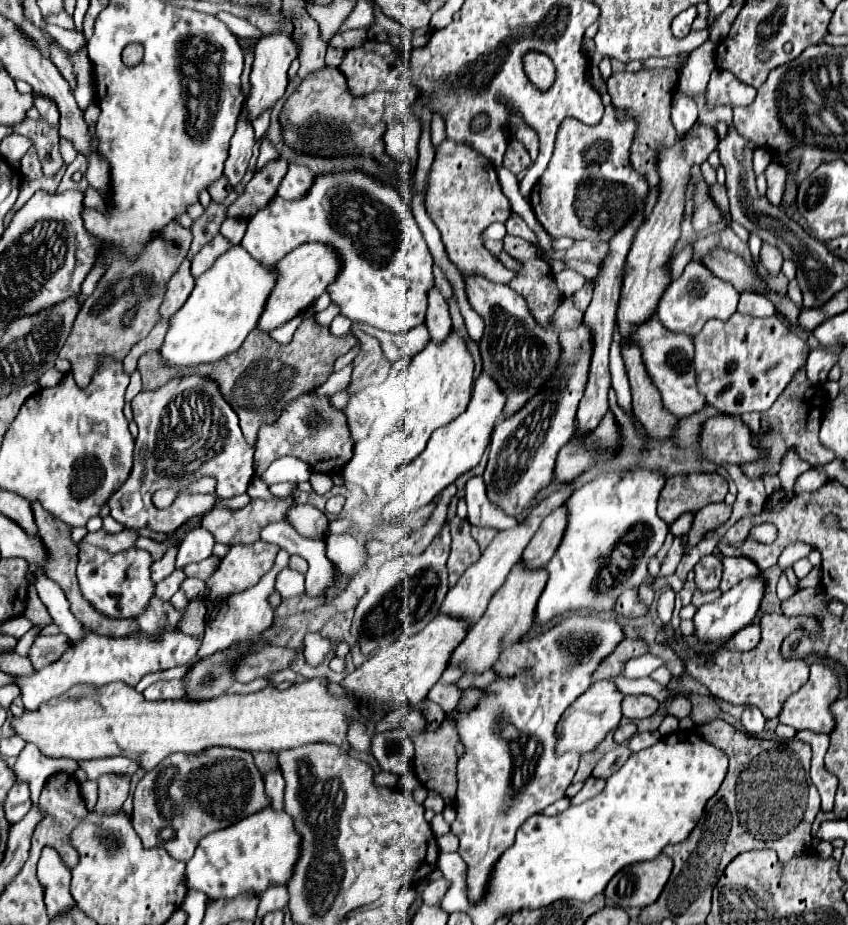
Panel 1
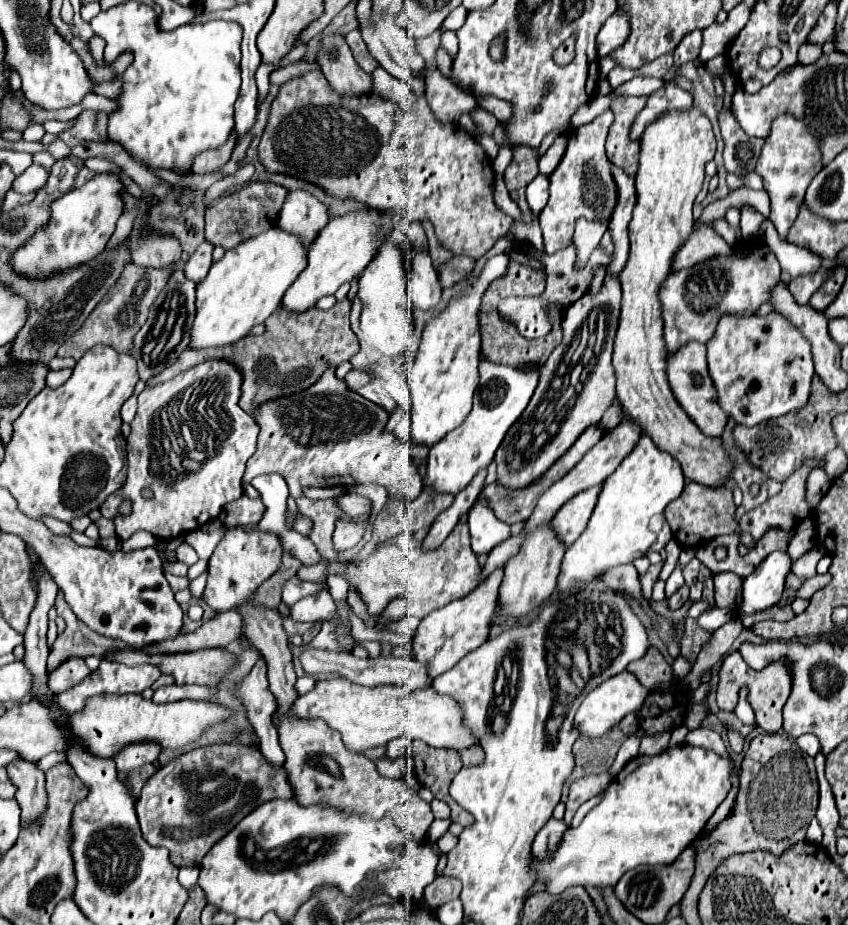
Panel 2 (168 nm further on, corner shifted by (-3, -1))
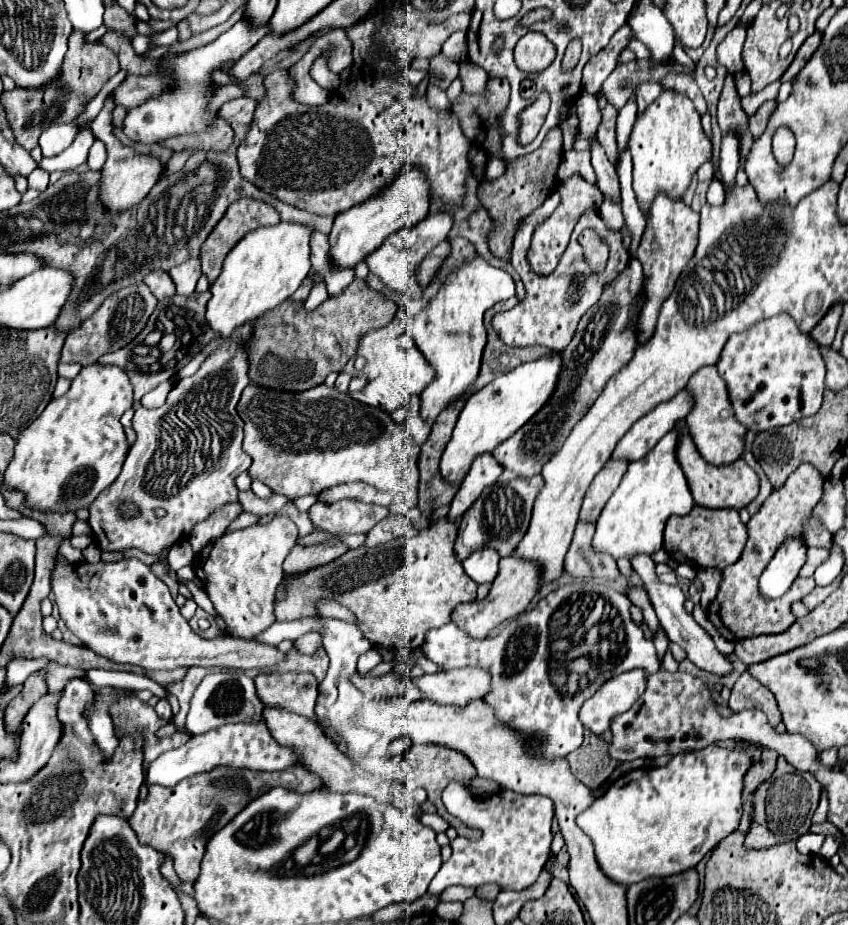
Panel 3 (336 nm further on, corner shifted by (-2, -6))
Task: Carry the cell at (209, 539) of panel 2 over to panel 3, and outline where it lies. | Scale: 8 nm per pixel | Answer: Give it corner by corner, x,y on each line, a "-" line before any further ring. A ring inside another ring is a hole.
243,511
231,525
229,525
229,529
227,531
233,531
233,529
245,529
245,527
251,527
251,525
255,525
255,523
259,523
259,515
253,515
253,513
249,513
249,511

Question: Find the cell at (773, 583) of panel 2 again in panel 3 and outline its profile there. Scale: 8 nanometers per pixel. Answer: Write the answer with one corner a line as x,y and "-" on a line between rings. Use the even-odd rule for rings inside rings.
787,537
783,541
783,545
777,549
777,553
771,559
771,563
767,565
767,569
763,571
763,575
761,575
761,581
759,581
761,593
765,597
781,597
791,587
791,583
797,579
799,569
805,565
805,561
807,561
807,547
801,541
801,537

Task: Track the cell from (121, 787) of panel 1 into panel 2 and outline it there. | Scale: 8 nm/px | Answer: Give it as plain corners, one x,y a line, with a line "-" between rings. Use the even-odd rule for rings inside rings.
152,742
126,746
114,758
116,768
118,768
118,778
126,780
134,770
140,770
148,762
154,762
158,758
158,754
160,754
160,746
152,744

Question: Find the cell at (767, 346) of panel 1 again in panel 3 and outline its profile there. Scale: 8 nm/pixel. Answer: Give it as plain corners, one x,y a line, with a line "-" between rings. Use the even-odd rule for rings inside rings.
785,313
731,335
721,363
717,363
717,371
729,387
729,399
737,419
751,431
789,425
815,415
821,407
825,363
819,345
811,341
809,335
801,333
797,323

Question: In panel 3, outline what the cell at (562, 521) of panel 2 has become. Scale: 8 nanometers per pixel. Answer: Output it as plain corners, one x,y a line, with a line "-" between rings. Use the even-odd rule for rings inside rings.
613,459
611,463
607,463
601,469
601,473
597,473
597,477
589,485
587,495
583,499
583,507
581,507
579,519
583,519
583,521
595,521
599,517
603,505
607,503
611,493
617,489
623,473
627,471
627,465
629,463
625,459

